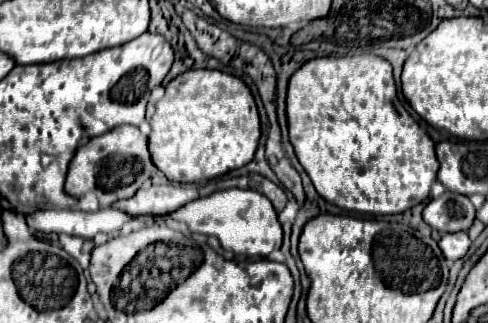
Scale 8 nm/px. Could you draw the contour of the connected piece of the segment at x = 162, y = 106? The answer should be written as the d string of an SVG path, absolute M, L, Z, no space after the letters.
M189 69L169 81L149 123L151 159L169 181L177 183L205 183L247 165L261 137L260 116L249 87L217 69Z

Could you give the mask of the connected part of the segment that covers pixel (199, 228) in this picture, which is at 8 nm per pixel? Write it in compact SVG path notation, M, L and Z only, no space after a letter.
M251 189L215 191L209 197L195 199L183 205L181 209L177 209L173 213L173 219L187 223L189 231L193 233L217 237L221 247L235 255L265 258L271 251L277 251L281 247L281 239L283 239L283 229L275 209L271 209L271 201L267 201L267 197Z

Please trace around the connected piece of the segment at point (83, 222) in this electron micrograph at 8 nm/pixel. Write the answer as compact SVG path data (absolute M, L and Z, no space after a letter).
M107 207L93 213L85 211L35 211L27 215L27 225L39 233L69 233L93 239L97 233L117 233L133 219L129 213Z

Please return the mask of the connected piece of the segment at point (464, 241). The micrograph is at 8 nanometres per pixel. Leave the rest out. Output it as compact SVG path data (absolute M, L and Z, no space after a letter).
M465 231L445 233L445 235L441 237L441 241L439 241L439 247L441 247L443 255L445 255L449 261L461 259L461 257L467 253L469 245L471 245L471 241L469 241L469 237L467 237Z

